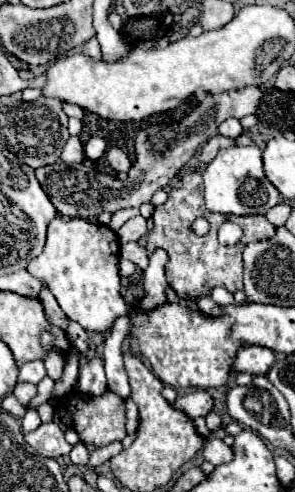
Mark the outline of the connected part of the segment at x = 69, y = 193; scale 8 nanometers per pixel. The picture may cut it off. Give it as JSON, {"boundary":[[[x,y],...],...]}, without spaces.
{"boundary":[[[241,89],[233,93],[219,93],[217,97],[203,95],[199,101],[199,107],[193,109],[183,121],[173,125],[151,125],[137,133],[135,137],[135,151],[137,161],[129,171],[127,181],[105,177],[103,173],[95,171],[87,163],[67,165],[63,161],[57,161],[47,167],[39,167],[35,171],[37,181],[41,183],[43,191],[49,195],[51,203],[55,205],[59,215],[67,217],[97,217],[101,211],[115,213],[123,207],[141,207],[143,203],[149,203],[153,193],[157,189],[165,189],[171,179],[179,173],[179,169],[201,149],[201,145],[217,135],[217,127],[221,119],[241,119],[245,115],[251,115],[257,111],[261,99],[259,89]]]}

